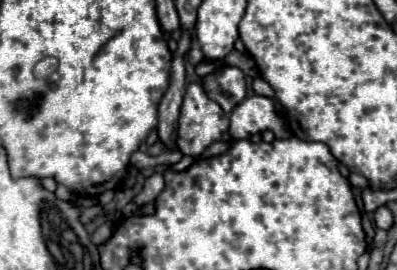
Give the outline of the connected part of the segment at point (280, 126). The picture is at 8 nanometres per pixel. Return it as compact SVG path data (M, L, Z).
M247 96L231 112L229 132L233 138L241 140L245 136L261 134L263 130L273 130L277 139L287 139L292 132L283 118L277 115L275 102L267 96Z

